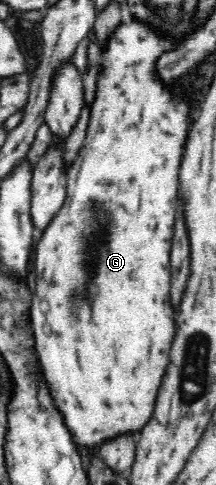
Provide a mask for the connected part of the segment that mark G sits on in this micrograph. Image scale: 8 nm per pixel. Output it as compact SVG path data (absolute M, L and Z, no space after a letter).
M131 17L128 23L121 23L106 42L100 55L102 71L96 80L96 91L85 138L74 163L67 171L66 198L63 206L51 219L49 226L41 234L35 250L35 295L31 298L31 324L36 341L36 353L47 380L49 393L55 401L55 407L61 411L65 426L69 427L73 441L80 448L97 449L102 442L111 441L120 434L137 433L153 414L158 390L169 364L169 353L176 334L175 315L170 301L171 267L170 250L173 238L173 226L177 215L177 196L180 187L180 166L184 144L191 127L189 122L189 104L187 98L179 98L173 89L161 82L157 76L155 62L167 50L175 50L177 43L161 33L153 31L147 23Z

